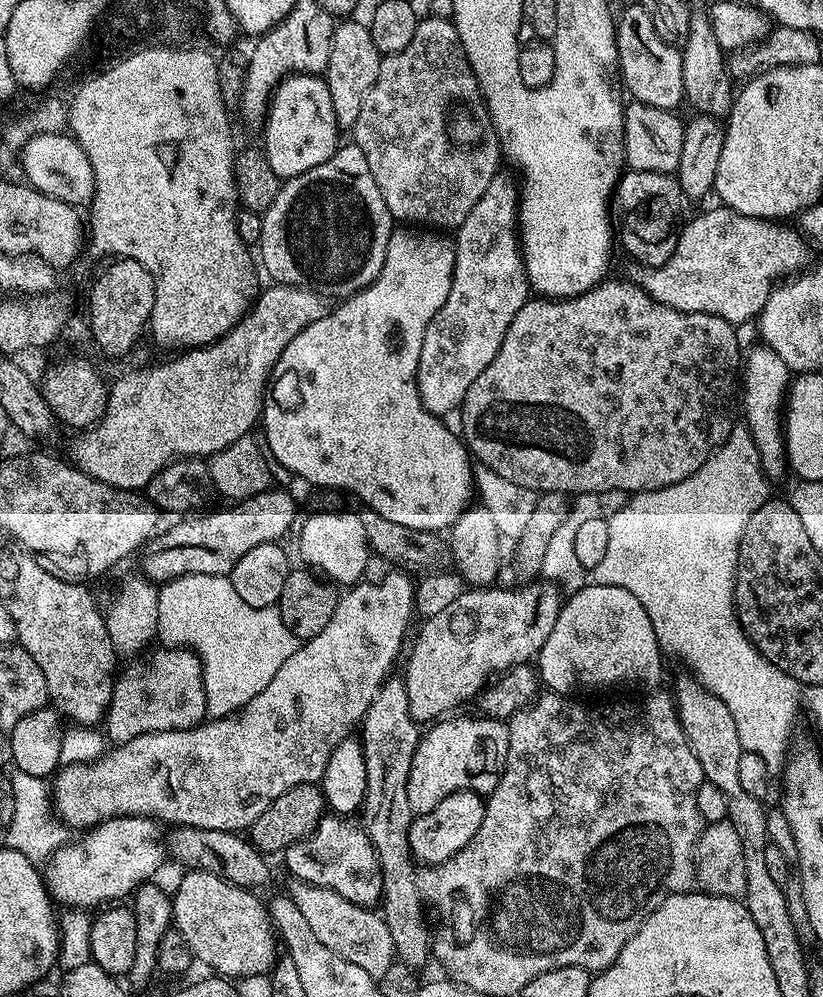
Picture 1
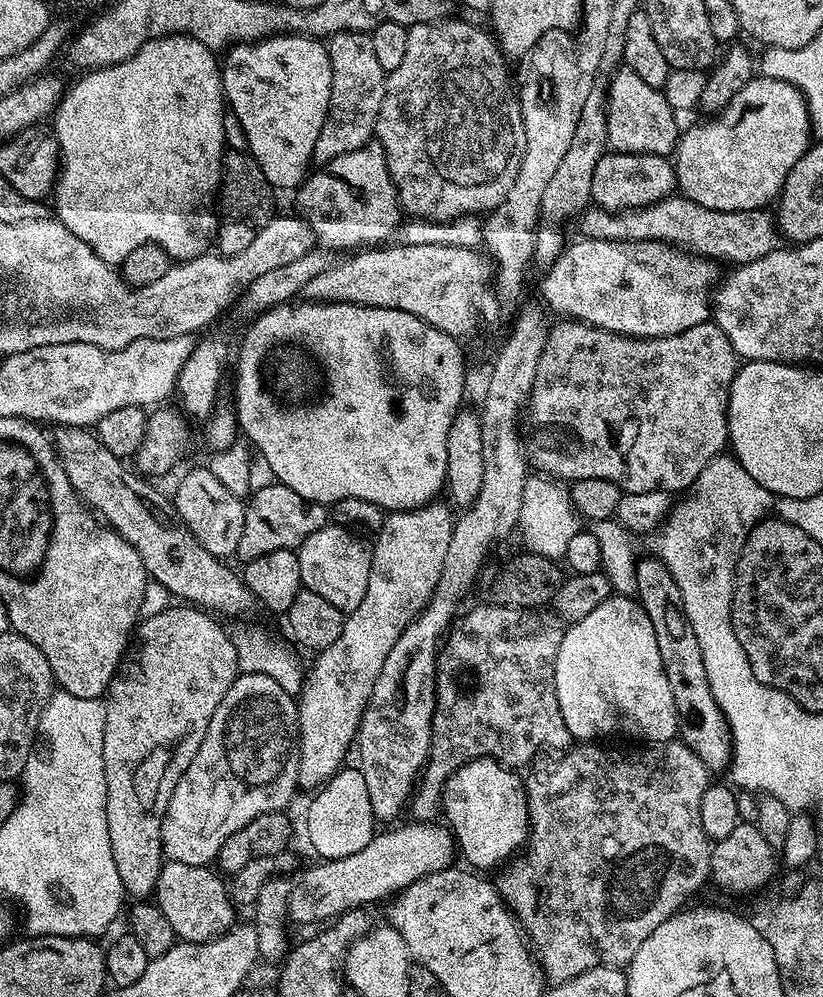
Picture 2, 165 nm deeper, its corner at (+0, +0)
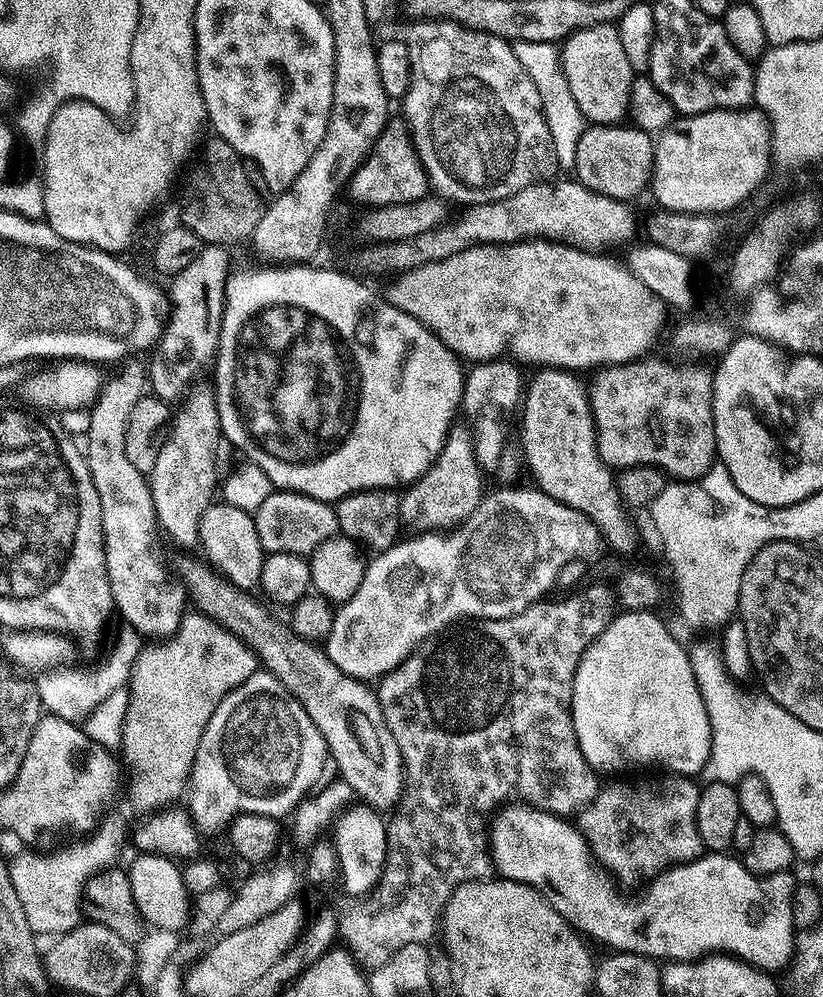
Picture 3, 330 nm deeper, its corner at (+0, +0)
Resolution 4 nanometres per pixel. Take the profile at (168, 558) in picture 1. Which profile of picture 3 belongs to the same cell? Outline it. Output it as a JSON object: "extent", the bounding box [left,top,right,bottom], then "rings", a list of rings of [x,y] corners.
{"extent":[254,490,337,558],"rings":[[[274,490],[254,513],[256,529],[265,553],[285,552],[308,558],[316,548],[337,535],[336,509],[327,500],[315,500],[301,492]]]}

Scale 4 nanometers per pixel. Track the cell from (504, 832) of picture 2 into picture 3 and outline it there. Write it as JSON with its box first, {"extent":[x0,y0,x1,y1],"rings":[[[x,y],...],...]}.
{"extent":[490,802,798,974],"rings":[[[513,802],[505,803],[490,820],[490,855],[495,871],[499,873],[503,879],[516,880],[519,884],[528,884],[531,888],[539,890],[539,892],[554,905],[556,911],[561,913],[564,919],[567,920],[577,932],[587,937],[589,941],[597,940],[598,943],[605,944],[608,950],[633,952],[639,956],[649,957],[657,962],[687,962],[689,960],[699,960],[709,954],[724,953],[745,960],[746,963],[753,964],[756,968],[769,974],[776,974],[779,968],[780,971],[787,969],[792,958],[792,950],[796,946],[791,916],[791,902],[792,891],[795,890],[798,880],[797,877],[792,877],[793,873],[791,871],[770,874],[769,876],[755,876],[750,870],[744,868],[743,863],[741,863],[735,855],[714,852],[702,855],[688,864],[678,864],[674,868],[667,868],[662,875],[656,877],[655,880],[647,885],[646,891],[648,891],[648,893],[645,894],[644,900],[623,900],[623,898],[615,892],[617,889],[614,887],[613,881],[609,879],[607,875],[601,874],[594,867],[594,861],[589,853],[588,844],[585,843],[584,835],[581,834],[579,827],[577,827],[575,823],[558,817],[554,815],[553,812],[544,812],[541,808],[534,808],[531,803],[528,802],[519,802],[520,804],[512,803]]]}

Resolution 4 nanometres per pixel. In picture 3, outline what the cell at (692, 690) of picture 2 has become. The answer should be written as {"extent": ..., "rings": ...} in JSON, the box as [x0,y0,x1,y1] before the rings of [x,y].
{"extent":[520,368,640,557],"rings":[[[541,368],[535,373],[532,381],[527,381],[526,391],[522,396],[522,415],[520,420],[520,444],[522,460],[532,471],[535,487],[545,492],[550,498],[578,510],[600,531],[601,541],[609,544],[613,553],[621,557],[628,556],[640,544],[640,536],[636,533],[636,524],[631,520],[629,509],[620,499],[616,489],[616,476],[613,469],[605,464],[596,449],[596,428],[592,421],[590,396],[586,386],[580,382],[577,373],[563,368]]]}

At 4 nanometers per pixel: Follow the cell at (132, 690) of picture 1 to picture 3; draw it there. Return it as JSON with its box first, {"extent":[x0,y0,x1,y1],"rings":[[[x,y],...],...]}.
{"extent":[118,610,258,813],"rings":[[[195,610],[180,619],[180,625],[172,636],[159,642],[145,643],[141,647],[126,685],[129,704],[118,743],[118,748],[124,751],[122,764],[126,769],[126,780],[128,776],[128,800],[138,811],[159,813],[175,805],[179,796],[181,799],[185,795],[194,758],[198,754],[198,742],[202,742],[204,728],[210,722],[214,710],[218,710],[222,698],[226,698],[228,692],[257,675],[257,672],[258,661],[252,649],[247,648],[218,621]]]}

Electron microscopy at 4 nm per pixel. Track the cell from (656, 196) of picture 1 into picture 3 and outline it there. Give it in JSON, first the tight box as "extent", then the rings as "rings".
{"extent":[574,124,656,202],"rings":[[[620,124],[588,126],[577,142],[574,176],[582,186],[606,198],[632,202],[643,188],[645,191],[651,185],[656,146],[653,137],[641,128],[624,127]]]}

